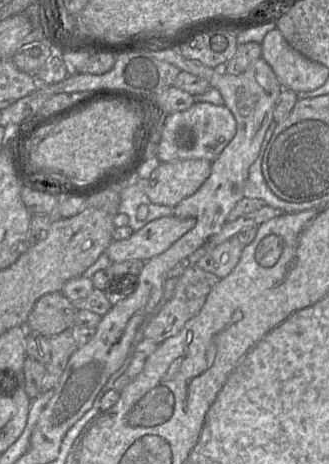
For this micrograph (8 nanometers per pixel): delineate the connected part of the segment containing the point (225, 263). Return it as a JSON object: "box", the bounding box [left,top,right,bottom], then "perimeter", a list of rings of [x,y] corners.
{"box":[196,236,244,278],"perimeter":[[[234,236],[204,255],[196,265],[220,278],[226,277],[238,264],[244,247]]]}

